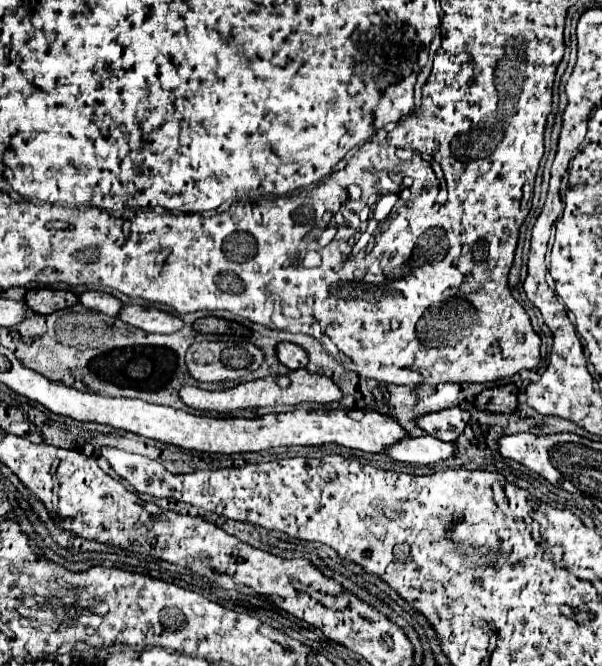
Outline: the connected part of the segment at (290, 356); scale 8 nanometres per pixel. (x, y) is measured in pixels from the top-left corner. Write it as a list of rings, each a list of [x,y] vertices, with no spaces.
[[[279,342],[277,344],[277,358],[279,358],[281,364],[285,364],[291,370],[305,368],[307,362],[309,362],[307,352],[301,346],[291,344],[291,342]]]

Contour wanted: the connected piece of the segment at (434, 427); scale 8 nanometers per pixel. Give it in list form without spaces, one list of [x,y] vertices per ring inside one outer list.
[[[461,408],[431,412],[415,420],[417,428],[421,428],[425,434],[431,434],[443,442],[455,442],[457,436],[465,430],[467,422],[469,422],[469,412]]]

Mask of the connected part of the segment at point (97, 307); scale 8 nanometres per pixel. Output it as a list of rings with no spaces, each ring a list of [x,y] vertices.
[[[89,290],[85,294],[79,296],[81,304],[95,310],[95,312],[103,312],[107,316],[119,316],[119,312],[123,310],[123,302],[107,292],[97,292],[97,290]]]

